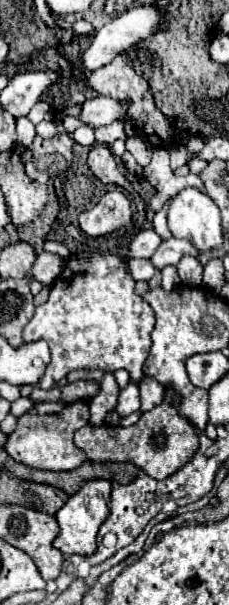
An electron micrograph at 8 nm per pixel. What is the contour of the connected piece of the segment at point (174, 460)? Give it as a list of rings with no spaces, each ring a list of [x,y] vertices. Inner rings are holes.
[[[166,385],[164,389],[164,401],[156,405],[152,411],[142,413],[138,423],[132,427],[94,427],[86,425],[76,431],[74,443],[84,453],[102,453],[102,463],[106,461],[130,461],[136,467],[140,467],[146,475],[154,479],[166,479],[170,473],[178,471],[198,449],[198,437],[194,425],[180,415],[174,401],[178,401],[180,395],[174,391],[172,385]]]

